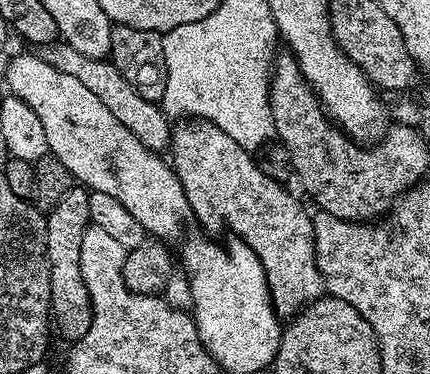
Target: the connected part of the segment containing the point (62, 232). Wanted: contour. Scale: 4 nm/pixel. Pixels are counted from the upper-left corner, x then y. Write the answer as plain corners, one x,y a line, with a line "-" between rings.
74,186
67,190
55,202
53,208
48,209
45,217
45,257
49,263
49,310
52,323
66,336
69,342
78,340
85,333
93,317
87,286
83,286
83,272
79,270
79,242
89,227
89,193
90,189
84,186

